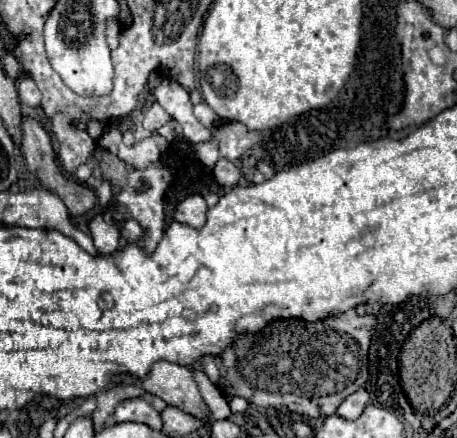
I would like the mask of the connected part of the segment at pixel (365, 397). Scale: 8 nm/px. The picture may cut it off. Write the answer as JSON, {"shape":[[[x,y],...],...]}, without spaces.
{"shape":[[[360,388],[358,392],[354,392],[352,396],[348,396],[342,404],[340,404],[340,408],[336,410],[342,418],[346,418],[346,420],[356,420],[362,412],[364,412],[364,408],[370,404],[370,394],[364,390],[364,388]]]}

